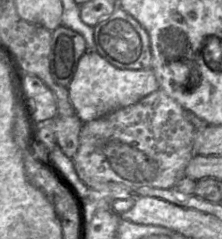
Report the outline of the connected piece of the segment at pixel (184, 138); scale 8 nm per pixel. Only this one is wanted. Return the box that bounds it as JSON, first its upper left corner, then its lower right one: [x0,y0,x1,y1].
[73,90,196,189]

